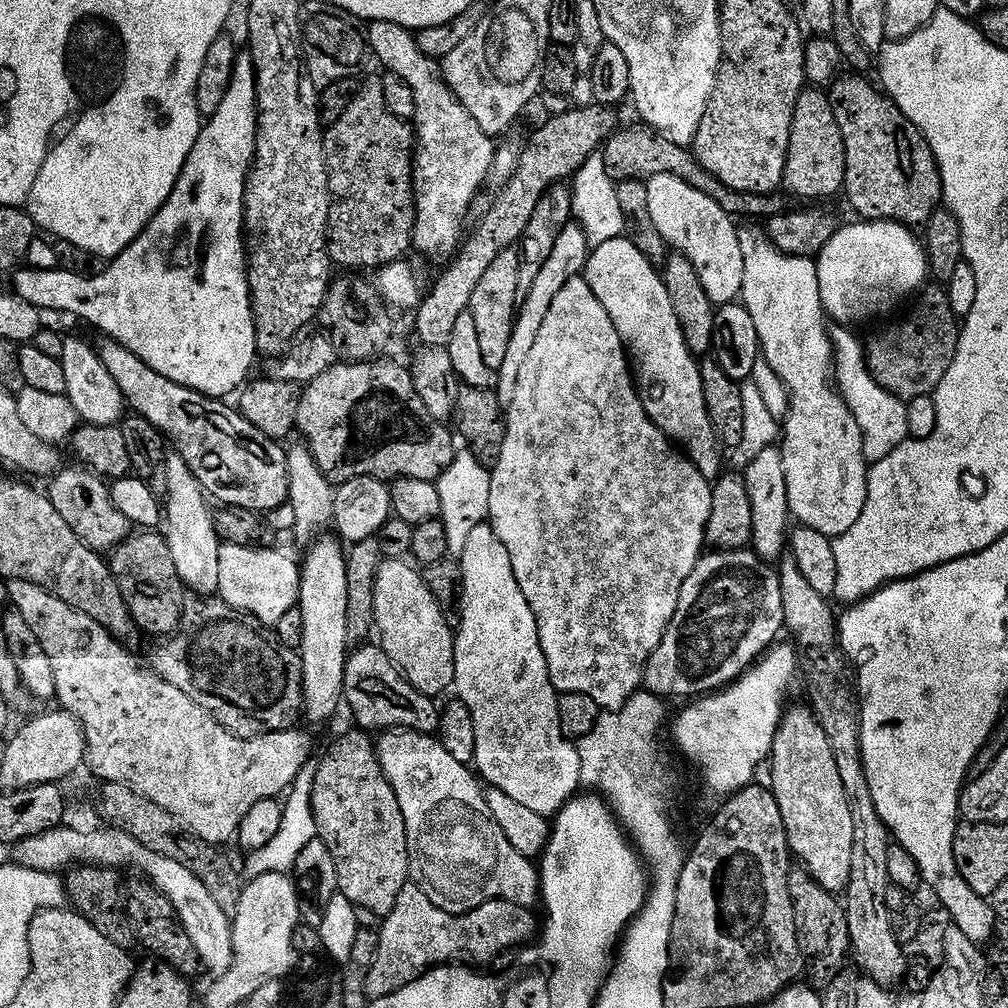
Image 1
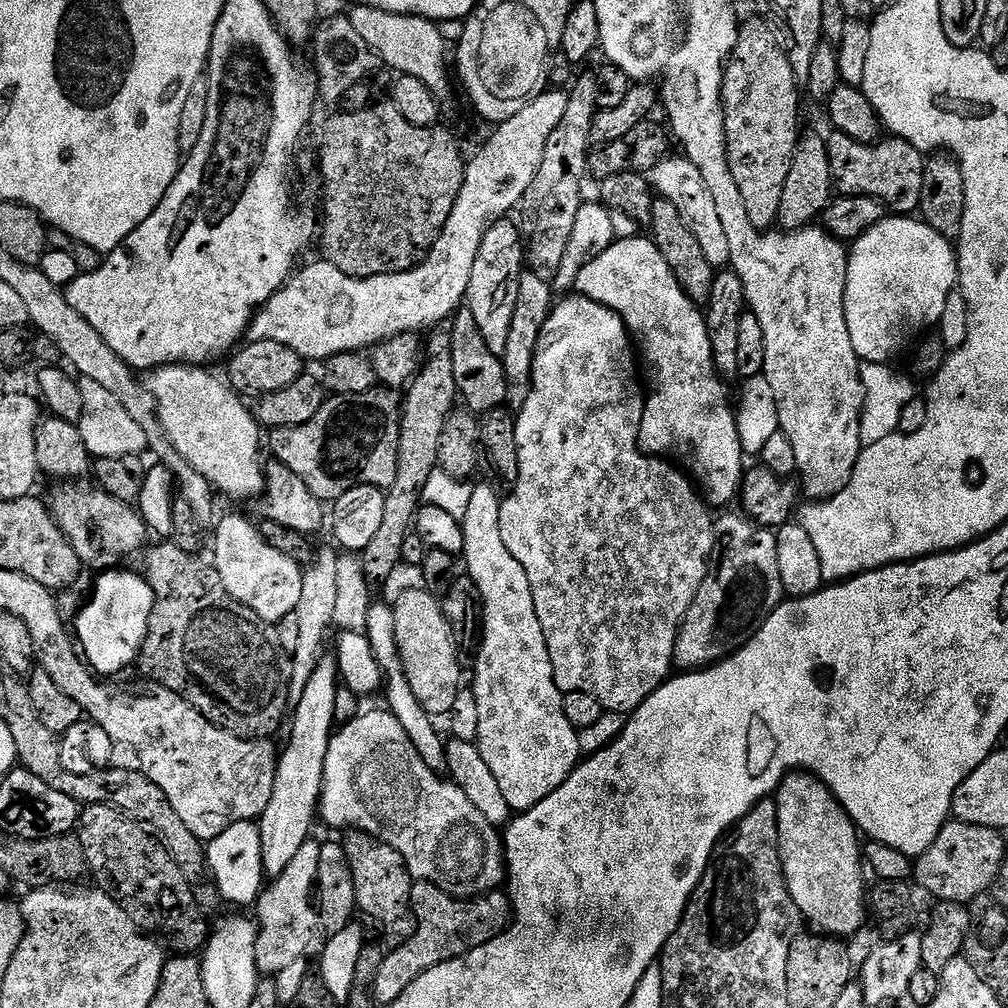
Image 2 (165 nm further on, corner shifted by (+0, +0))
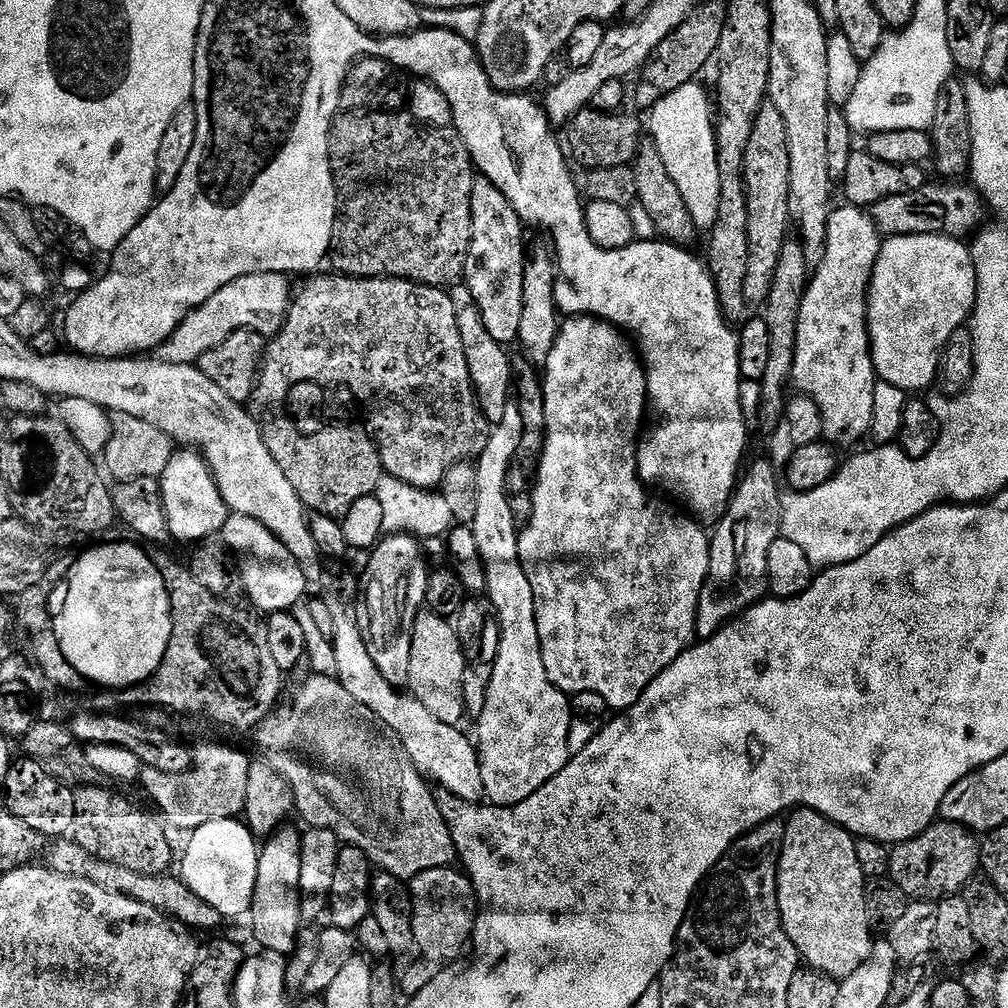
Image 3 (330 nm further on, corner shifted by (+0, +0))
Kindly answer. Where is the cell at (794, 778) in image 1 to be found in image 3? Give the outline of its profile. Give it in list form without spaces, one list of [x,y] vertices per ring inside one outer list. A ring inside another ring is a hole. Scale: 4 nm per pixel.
[[[812,808],[795,809],[786,820],[786,834],[776,873],[780,920],[784,923],[790,942],[794,942],[801,961],[807,967],[826,974],[837,982],[852,974],[866,958],[870,957],[874,943],[874,932],[866,914],[864,897],[866,878],[862,874],[862,866],[858,866],[856,842],[857,837],[841,824],[835,824],[830,818],[818,814]]]

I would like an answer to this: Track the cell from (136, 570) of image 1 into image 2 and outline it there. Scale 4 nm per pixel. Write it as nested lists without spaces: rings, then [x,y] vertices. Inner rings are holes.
[[[68,482],[64,485],[55,485],[54,492],[48,497],[48,507],[56,525],[62,530],[64,536],[74,547],[75,553],[78,554],[81,565],[85,569],[98,568],[97,570],[107,569],[115,565],[115,560],[120,560],[123,556],[137,554],[147,545],[149,531],[145,526],[144,519],[140,516],[139,511],[130,504],[120,502],[112,495],[106,494],[99,487],[80,486],[78,482]]]

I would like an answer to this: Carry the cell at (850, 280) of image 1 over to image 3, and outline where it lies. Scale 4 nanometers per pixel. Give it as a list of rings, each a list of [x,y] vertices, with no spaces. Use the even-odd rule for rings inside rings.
[[[918,234],[917,236],[890,236],[881,243],[878,262],[874,262],[872,281],[868,287],[868,342],[872,346],[872,365],[876,367],[876,375],[881,381],[897,387],[907,394],[920,394],[923,388],[936,384],[936,371],[940,365],[940,355],[950,342],[950,334],[965,327],[972,315],[972,308],[976,304],[976,271],[972,261],[971,247],[963,239],[954,236],[931,236]]]

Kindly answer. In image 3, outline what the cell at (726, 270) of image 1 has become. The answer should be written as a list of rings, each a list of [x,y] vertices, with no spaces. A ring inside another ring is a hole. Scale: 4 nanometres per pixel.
[[[700,82],[687,84],[682,86],[682,90],[674,90],[674,94],[666,94],[666,98],[654,105],[647,116],[652,127],[650,139],[658,146],[658,154],[662,154],[662,162],[666,162],[670,178],[674,178],[678,185],[686,202],[686,210],[690,210],[690,218],[694,218],[694,226],[698,230],[711,230],[718,222],[718,198],[722,194],[722,186],[718,174],[714,104],[710,92]]]

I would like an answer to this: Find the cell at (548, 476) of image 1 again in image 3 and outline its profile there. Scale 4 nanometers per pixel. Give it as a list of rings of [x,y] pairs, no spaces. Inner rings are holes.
[[[574,316],[565,319],[554,342],[554,350],[550,350],[550,358],[542,365],[542,379],[546,402],[544,453],[540,466],[534,473],[532,517],[526,527],[518,532],[520,561],[534,590],[542,662],[546,662],[546,674],[550,682],[563,692],[602,694],[609,709],[627,710],[636,705],[638,698],[642,698],[650,682],[654,682],[654,678],[658,678],[658,674],[662,674],[662,670],[672,665],[684,653],[684,649],[693,643],[696,636],[696,611],[710,566],[710,536],[707,531],[704,533],[700,529],[703,527],[691,515],[685,514],[679,507],[671,508],[668,504],[659,504],[658,501],[651,500],[648,497],[649,489],[638,474],[636,449],[646,424],[646,409],[649,407],[648,375],[644,372],[641,357],[633,341],[621,329],[606,320],[598,320],[595,316]]]

